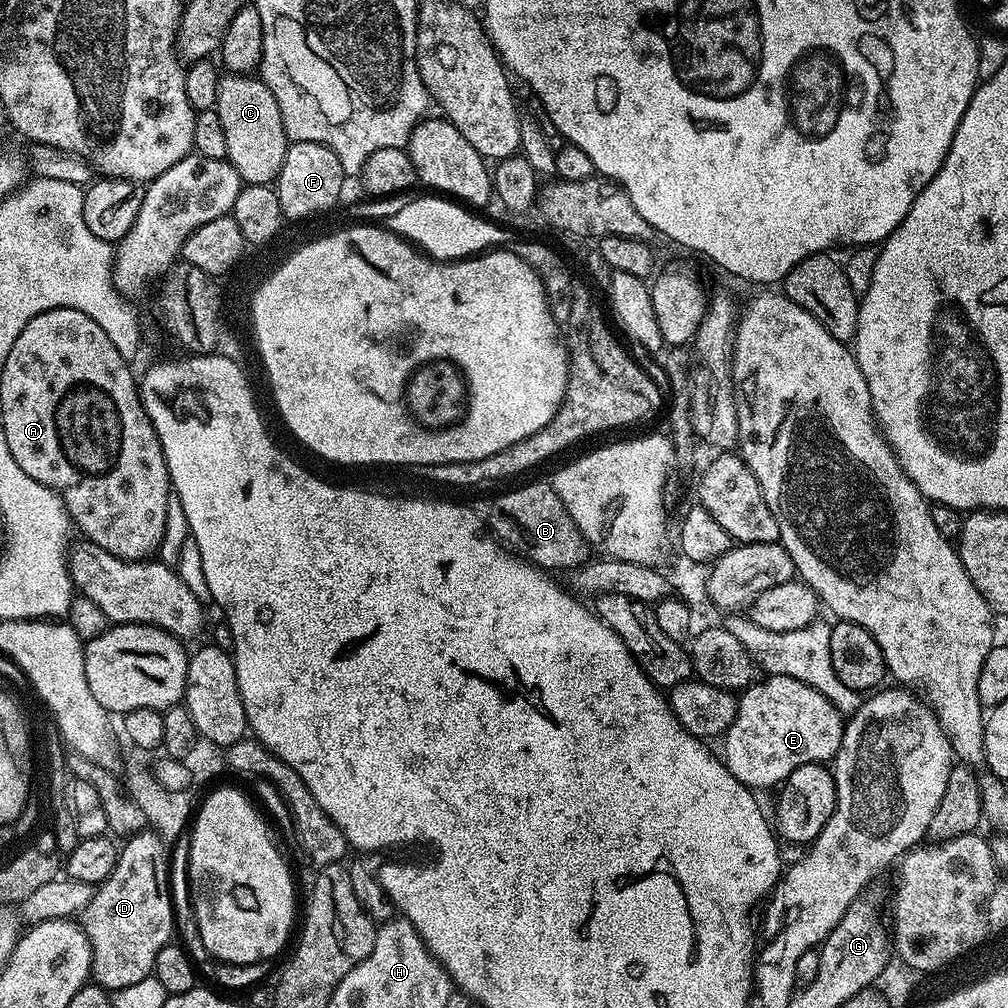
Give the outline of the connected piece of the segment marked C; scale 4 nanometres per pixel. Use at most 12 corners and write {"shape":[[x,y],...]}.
{"shape":[[221,75],[215,110],[241,181],[272,184],[290,141],[263,79]]}

